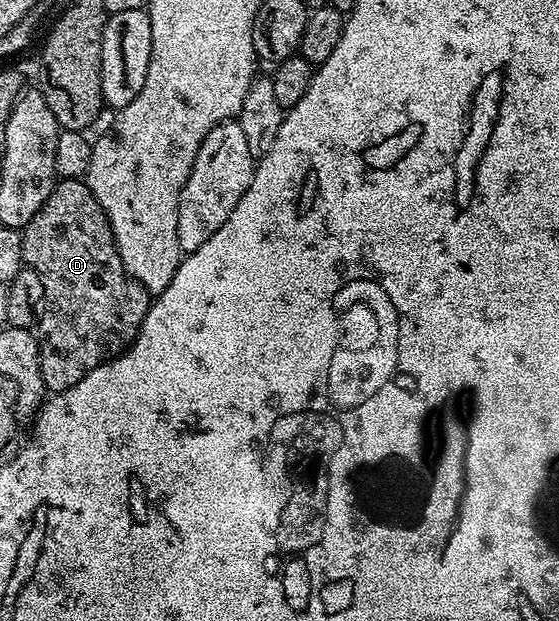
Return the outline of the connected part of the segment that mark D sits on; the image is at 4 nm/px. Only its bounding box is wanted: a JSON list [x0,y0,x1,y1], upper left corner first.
[21,180,151,394]

